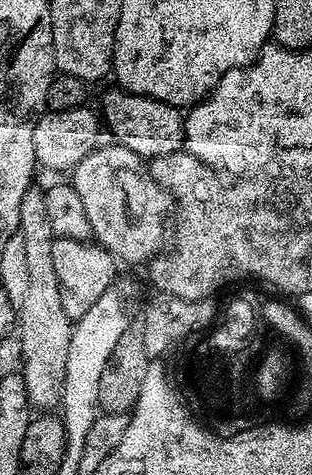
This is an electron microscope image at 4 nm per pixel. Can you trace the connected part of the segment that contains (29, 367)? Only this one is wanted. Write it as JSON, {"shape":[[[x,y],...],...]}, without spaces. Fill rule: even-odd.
{"shape":[[[33,186],[26,190],[20,207],[18,234],[24,244],[30,273],[26,298],[22,298],[18,305],[20,356],[24,359],[22,375],[31,407],[36,410],[52,410],[62,400],[66,350],[70,350],[74,321],[68,317],[66,310],[62,310],[62,294],[58,290],[53,261],[53,247],[57,236],[54,234],[54,226],[50,226],[50,213],[46,207],[46,191],[43,187]]]}

